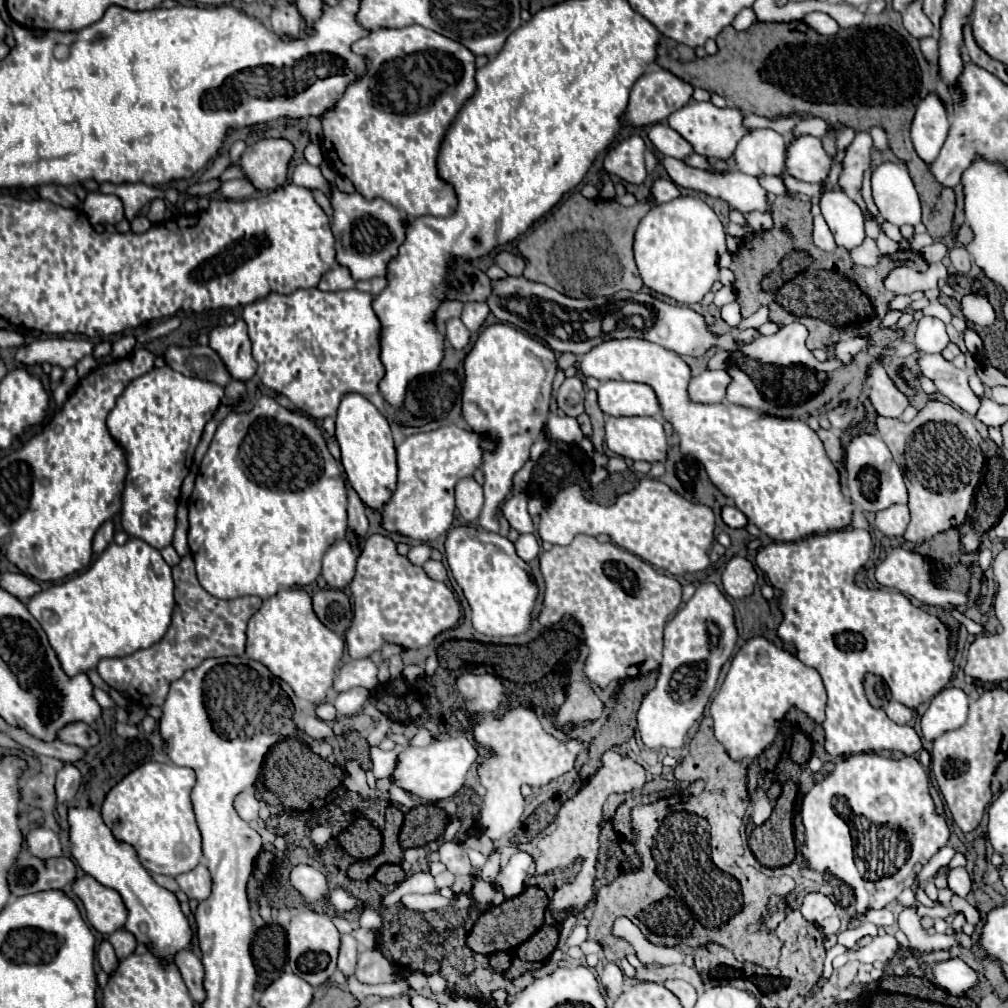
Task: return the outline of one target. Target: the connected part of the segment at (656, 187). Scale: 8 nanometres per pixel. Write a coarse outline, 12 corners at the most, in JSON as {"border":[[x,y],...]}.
{"border":[[658,179],[652,185],[652,197],[666,203],[680,197],[678,185]]}

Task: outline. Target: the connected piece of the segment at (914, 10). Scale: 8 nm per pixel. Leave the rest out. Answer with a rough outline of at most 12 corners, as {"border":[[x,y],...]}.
{"border":[[920,1],[904,9],[904,27],[912,37],[932,35],[930,19]]}

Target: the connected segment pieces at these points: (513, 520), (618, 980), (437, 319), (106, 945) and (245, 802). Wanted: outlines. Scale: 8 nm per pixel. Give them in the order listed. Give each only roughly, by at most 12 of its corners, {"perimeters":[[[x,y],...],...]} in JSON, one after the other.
{"perimeters":[[[510,495],[502,515],[518,533],[532,533],[526,495]],[[614,963],[604,965],[600,983],[614,1001],[622,993],[624,973]],[[444,301],[434,311],[438,329],[452,319],[460,317],[460,301]],[[108,939],[100,943],[96,957],[106,973],[118,965]],[[242,791],[234,807],[244,821],[258,819],[260,801],[254,791]]]}

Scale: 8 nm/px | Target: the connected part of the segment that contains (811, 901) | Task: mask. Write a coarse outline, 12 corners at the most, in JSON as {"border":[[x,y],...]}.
{"border":[[808,893],[800,911],[808,921],[822,923],[836,911],[822,893]]}

